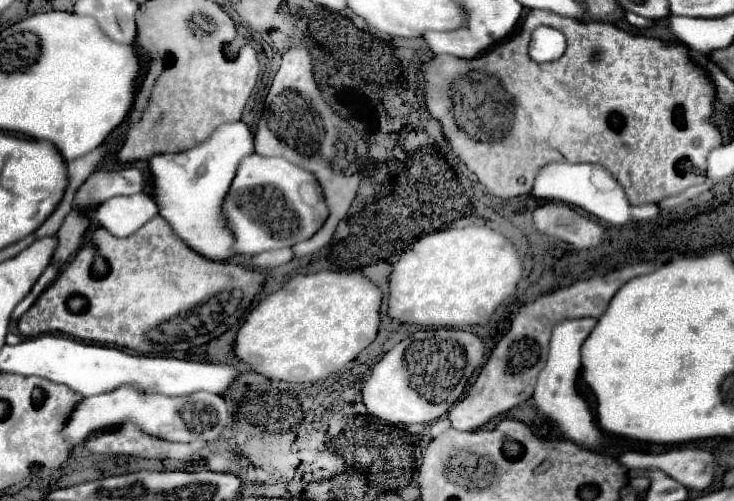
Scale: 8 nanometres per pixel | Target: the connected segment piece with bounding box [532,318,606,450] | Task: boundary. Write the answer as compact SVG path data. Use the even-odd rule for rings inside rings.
M580 318L580 320L564 320L564 322L554 326L548 362L538 376L538 384L536 384L536 390L532 396L538 412L542 416L550 418L558 426L562 436L566 436L574 444L588 448L588 450L600 448L606 440L606 434L600 428L598 420L592 416L588 402L582 396L578 396L578 390L576 390L576 380L578 380L578 374L582 368L580 348L584 344L584 340L590 336L596 322L598 322L596 318Z

